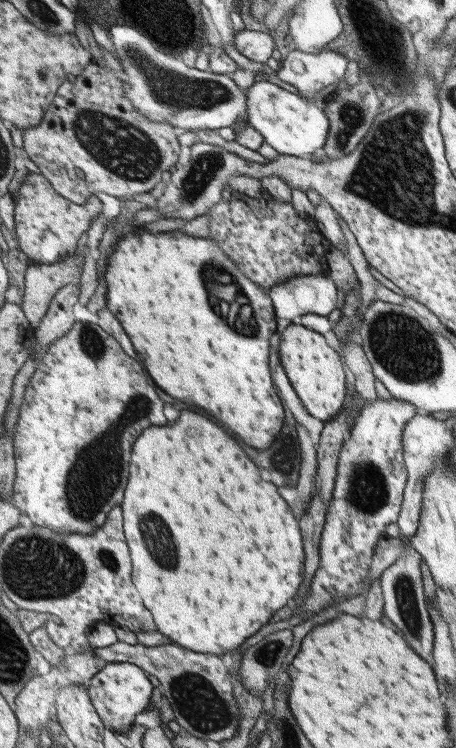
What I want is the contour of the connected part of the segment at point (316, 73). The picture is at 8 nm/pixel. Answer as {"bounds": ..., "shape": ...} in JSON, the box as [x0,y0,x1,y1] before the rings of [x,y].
{"bounds":[276,46,347,100],"shape":[[[333,46],[313,55],[293,50],[285,56],[285,60],[279,62],[281,68],[277,70],[276,77],[280,81],[295,87],[298,94],[305,97],[305,99],[314,100],[315,92],[343,79],[347,62],[347,58],[341,56]]]}

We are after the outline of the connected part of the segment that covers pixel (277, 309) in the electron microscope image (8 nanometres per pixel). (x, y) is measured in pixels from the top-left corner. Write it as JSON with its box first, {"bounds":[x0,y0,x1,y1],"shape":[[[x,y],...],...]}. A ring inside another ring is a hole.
{"bounds":[267,276,337,330],"shape":[[[293,276],[275,284],[267,293],[272,302],[279,330],[283,320],[294,322],[303,314],[327,316],[335,308],[337,288],[331,276]]]}

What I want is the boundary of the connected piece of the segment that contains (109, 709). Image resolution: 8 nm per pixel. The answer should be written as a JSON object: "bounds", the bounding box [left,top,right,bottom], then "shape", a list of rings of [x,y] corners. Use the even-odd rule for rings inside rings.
{"bounds":[88,662,156,732],"shape":[[[119,662],[107,664],[91,679],[88,693],[106,728],[110,728],[114,732],[123,726],[131,728],[137,715],[149,707],[151,696],[156,696],[156,689],[147,675],[147,672],[138,665]]]}

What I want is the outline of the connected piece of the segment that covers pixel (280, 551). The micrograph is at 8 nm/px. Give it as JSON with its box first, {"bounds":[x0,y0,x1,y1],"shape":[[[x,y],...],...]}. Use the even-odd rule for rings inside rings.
{"bounds":[123,412,303,656],"shape":[[[183,412],[179,422],[161,426],[161,428],[147,428],[133,448],[131,458],[131,476],[127,486],[127,496],[123,502],[123,516],[125,516],[125,532],[127,542],[131,544],[131,558],[133,558],[133,582],[139,588],[143,603],[151,610],[159,632],[177,642],[178,645],[191,648],[195,652],[211,653],[223,656],[237,651],[239,646],[259,630],[269,616],[285,606],[289,598],[293,598],[297,586],[301,584],[301,566],[303,566],[303,550],[301,550],[301,536],[297,530],[297,522],[287,508],[287,504],[277,494],[271,482],[263,482],[259,478],[259,470],[253,466],[245,450],[237,444],[237,440],[227,434],[221,426],[211,422],[209,418],[197,412]]]}

